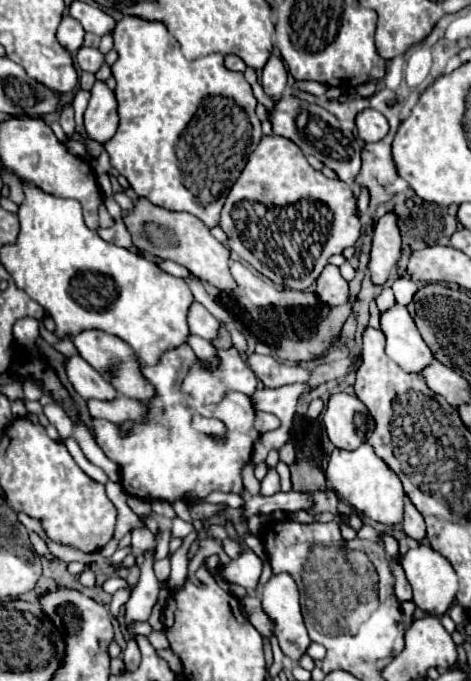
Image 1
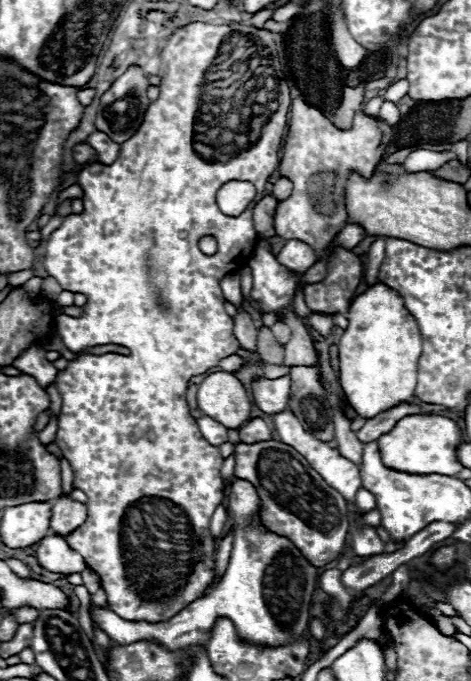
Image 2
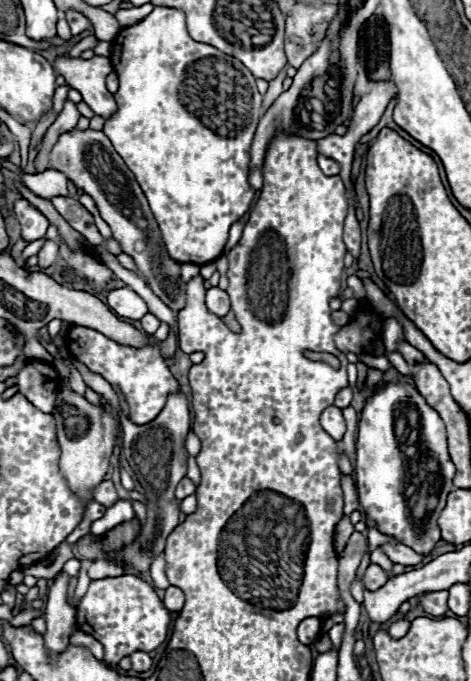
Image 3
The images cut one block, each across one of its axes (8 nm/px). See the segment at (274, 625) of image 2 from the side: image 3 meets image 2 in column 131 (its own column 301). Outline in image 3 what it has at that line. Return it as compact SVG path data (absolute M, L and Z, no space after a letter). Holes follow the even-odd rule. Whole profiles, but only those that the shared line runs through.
M316 616L306 618L306 620L302 620L300 626L298 626L298 640L308 646L308 644L312 644L312 642L316 640L318 632L320 632L320 620L318 620Z

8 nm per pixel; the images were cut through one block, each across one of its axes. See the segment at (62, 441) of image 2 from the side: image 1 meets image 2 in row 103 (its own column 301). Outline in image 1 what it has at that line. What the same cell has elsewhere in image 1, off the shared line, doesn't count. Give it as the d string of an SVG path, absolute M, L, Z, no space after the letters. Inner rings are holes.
M264 136L226 196L220 228L228 236L226 246L244 262L252 264L262 276L292 290L308 290L332 254L342 254L344 248L356 244L360 236L360 220L354 216L354 204L356 200L350 186L334 182L314 170L294 142L282 136Z

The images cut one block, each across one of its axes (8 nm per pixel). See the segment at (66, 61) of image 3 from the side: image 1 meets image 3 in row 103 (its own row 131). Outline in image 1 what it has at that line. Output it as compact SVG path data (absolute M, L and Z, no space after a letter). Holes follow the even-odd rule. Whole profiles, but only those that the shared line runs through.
M96 82L92 88L92 96L84 112L84 128L88 138L98 144L106 144L118 128L116 98L104 82Z

